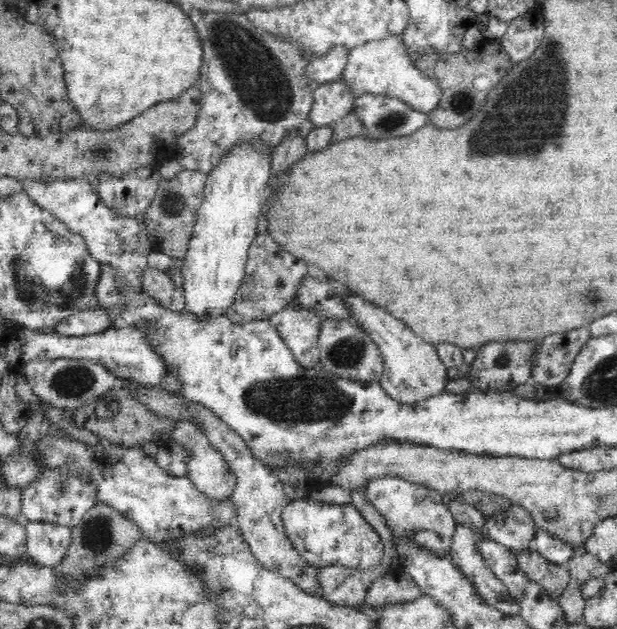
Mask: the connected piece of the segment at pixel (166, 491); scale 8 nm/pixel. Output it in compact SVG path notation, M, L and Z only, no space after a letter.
M54 437L47 438L42 447L47 468L72 463L72 467L78 471L92 471L100 485L98 501L111 503L117 511L124 512L129 519L136 521L144 537L153 543L159 544L169 537L181 540L207 527L236 525L239 519L239 507L230 497L213 499L197 488L186 475L180 477L165 473L156 460L145 455L137 445L89 448L77 440Z

